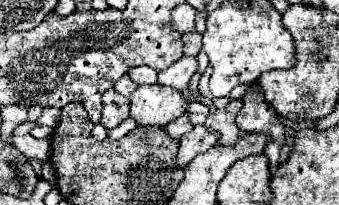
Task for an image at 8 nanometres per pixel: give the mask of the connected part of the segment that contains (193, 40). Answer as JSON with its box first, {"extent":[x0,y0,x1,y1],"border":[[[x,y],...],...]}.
{"extent":[182,32,202,56],"border":[[[186,32],[182,36],[182,42],[184,42],[184,54],[196,56],[200,52],[200,46],[202,46],[202,34],[200,32]]]}

